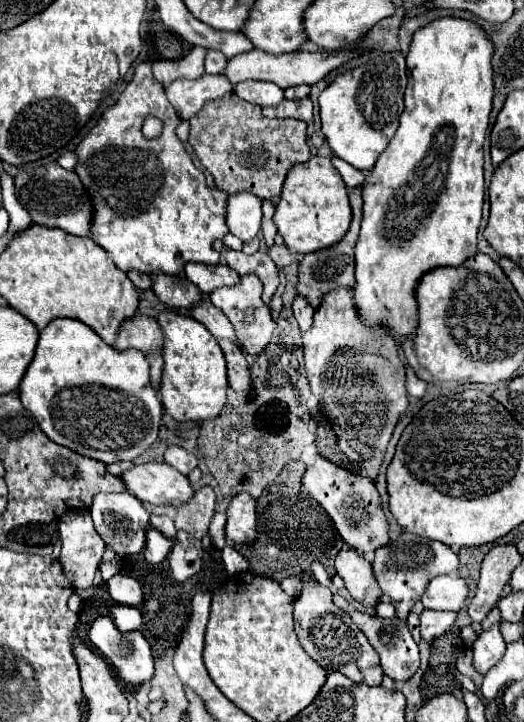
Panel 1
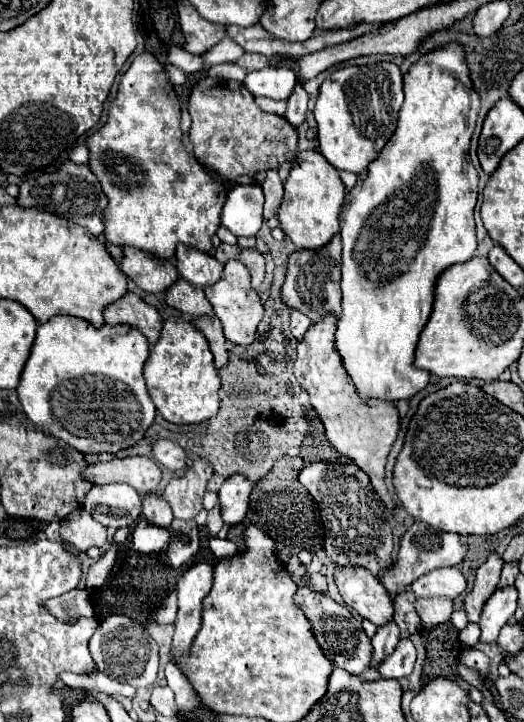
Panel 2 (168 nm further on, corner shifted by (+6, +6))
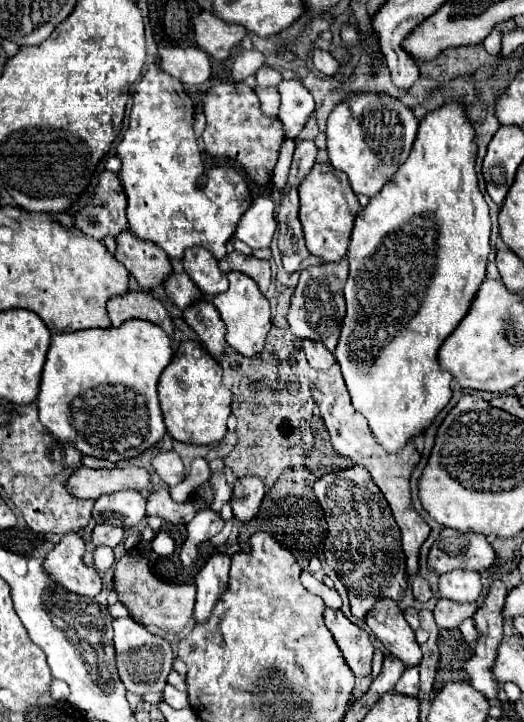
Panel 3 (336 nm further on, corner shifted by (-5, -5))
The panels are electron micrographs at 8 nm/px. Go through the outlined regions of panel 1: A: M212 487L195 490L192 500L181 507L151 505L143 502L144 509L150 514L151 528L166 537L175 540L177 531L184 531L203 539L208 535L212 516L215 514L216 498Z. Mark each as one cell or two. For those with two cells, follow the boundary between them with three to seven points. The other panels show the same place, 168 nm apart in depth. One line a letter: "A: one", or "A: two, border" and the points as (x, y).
A: two, border (151, 515), (166, 515), (177, 530)

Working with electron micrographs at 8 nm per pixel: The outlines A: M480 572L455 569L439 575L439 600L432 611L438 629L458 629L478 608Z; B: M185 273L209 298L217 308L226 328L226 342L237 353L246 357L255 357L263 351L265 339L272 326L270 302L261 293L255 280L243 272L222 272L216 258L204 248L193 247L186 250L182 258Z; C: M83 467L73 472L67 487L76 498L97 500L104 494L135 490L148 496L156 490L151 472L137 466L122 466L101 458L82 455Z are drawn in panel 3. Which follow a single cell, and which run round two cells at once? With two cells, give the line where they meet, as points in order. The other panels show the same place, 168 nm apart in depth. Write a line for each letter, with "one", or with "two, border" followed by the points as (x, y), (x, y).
A: two, border (440, 599), (445, 598), (455, 602), (475, 603)
B: two, border (226, 273), (228, 288), (209, 298)
C: two, border (118, 465), (111, 468), (83, 466)

